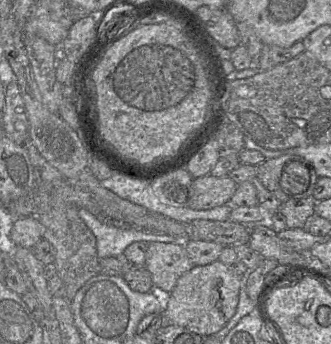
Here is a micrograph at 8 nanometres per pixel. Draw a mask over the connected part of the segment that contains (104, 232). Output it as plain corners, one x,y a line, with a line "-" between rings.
84,208
79,209
79,216
96,237
97,254
99,259
123,256
125,249
133,242
178,242
176,237
170,235
155,235
134,229
121,229
113,225
103,223

